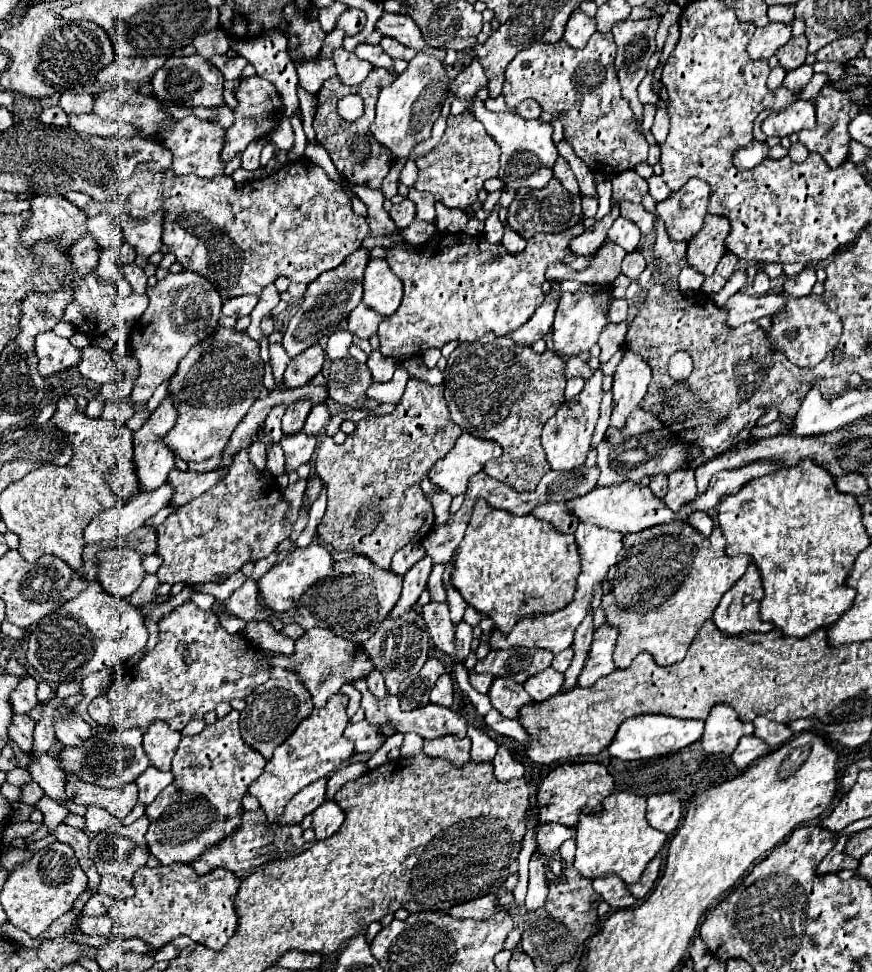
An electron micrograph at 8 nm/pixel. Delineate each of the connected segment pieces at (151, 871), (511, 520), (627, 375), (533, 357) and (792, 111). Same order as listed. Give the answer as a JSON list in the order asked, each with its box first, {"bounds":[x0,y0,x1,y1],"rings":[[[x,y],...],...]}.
[{"bounds":[108,862,242,950],"rings":[[[180,862],[156,868],[144,866],[136,870],[132,878],[136,894],[128,900],[116,900],[108,910],[108,916],[114,922],[114,936],[109,942],[117,938],[140,938],[156,950],[172,938],[186,934],[198,944],[220,950],[238,930],[238,910],[234,906],[234,898],[240,882],[242,880],[226,868],[216,868],[198,876],[190,864]]]},{"bounds":[452,498,580,634],"rings":[[[478,498],[474,504],[474,514],[466,528],[466,536],[458,546],[454,572],[452,572],[452,584],[472,608],[490,616],[496,628],[508,634],[522,618],[534,616],[534,614],[536,616],[554,614],[556,610],[572,602],[578,574],[580,574],[578,544],[572,536],[560,534],[558,530],[554,530],[550,522],[534,518],[532,514],[514,516],[504,510],[490,508],[484,502],[484,498]]]},{"bounds":[610,350,650,430],"rings":[[[632,350],[624,352],[624,358],[614,374],[614,410],[610,418],[610,426],[622,430],[626,424],[626,418],[632,410],[636,410],[644,396],[646,388],[650,384],[650,366]]]},{"bounds":[444,332,564,492],"rings":[[[492,332],[484,334],[476,342],[460,342],[450,354],[444,368],[444,394],[450,408],[452,420],[468,434],[476,438],[490,438],[502,446],[502,455],[490,460],[484,470],[488,476],[512,486],[518,492],[532,492],[540,478],[550,470],[546,462],[544,448],[540,444],[540,434],[548,418],[552,418],[558,406],[564,402],[564,360],[546,350],[542,354],[532,352],[532,348],[516,346],[510,336],[496,336]]]},{"bounds":[762,100,816,136],"rings":[[[798,100],[790,108],[770,114],[762,122],[762,132],[766,136],[790,136],[802,130],[812,130],[816,126],[816,110],[810,100]]]}]

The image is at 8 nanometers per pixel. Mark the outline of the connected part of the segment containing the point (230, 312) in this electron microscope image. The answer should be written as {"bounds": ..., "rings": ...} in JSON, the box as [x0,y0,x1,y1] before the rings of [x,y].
{"bounds":[222,296,258,318],"rings":[[[240,296],[240,298],[230,298],[224,302],[222,306],[222,314],[224,316],[236,316],[236,318],[242,318],[242,316],[248,316],[254,306],[258,302],[258,296]]]}

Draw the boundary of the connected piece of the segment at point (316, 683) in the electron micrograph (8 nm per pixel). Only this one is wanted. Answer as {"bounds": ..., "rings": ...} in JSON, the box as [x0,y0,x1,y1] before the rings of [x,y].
{"bounds":[266,628,374,708],"rings":[[[314,628],[302,634],[300,638],[294,640],[294,654],[272,654],[272,658],[266,658],[270,666],[282,666],[284,670],[296,672],[300,682],[312,692],[312,700],[316,708],[322,708],[330,696],[334,696],[342,684],[354,682],[358,678],[366,678],[368,672],[374,668],[370,658],[364,654],[364,650],[348,640],[342,640],[334,636],[330,630]]]}

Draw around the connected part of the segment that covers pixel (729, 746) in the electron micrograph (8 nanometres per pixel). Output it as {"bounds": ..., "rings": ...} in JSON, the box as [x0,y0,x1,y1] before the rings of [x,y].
{"bounds":[702,704,754,754],"rings":[[[716,704],[708,718],[706,718],[706,730],[702,734],[702,746],[708,754],[732,754],[738,746],[738,740],[746,734],[754,734],[754,726],[752,722],[742,722],[736,714],[736,710],[732,710],[732,706],[726,706],[726,704]]]}

